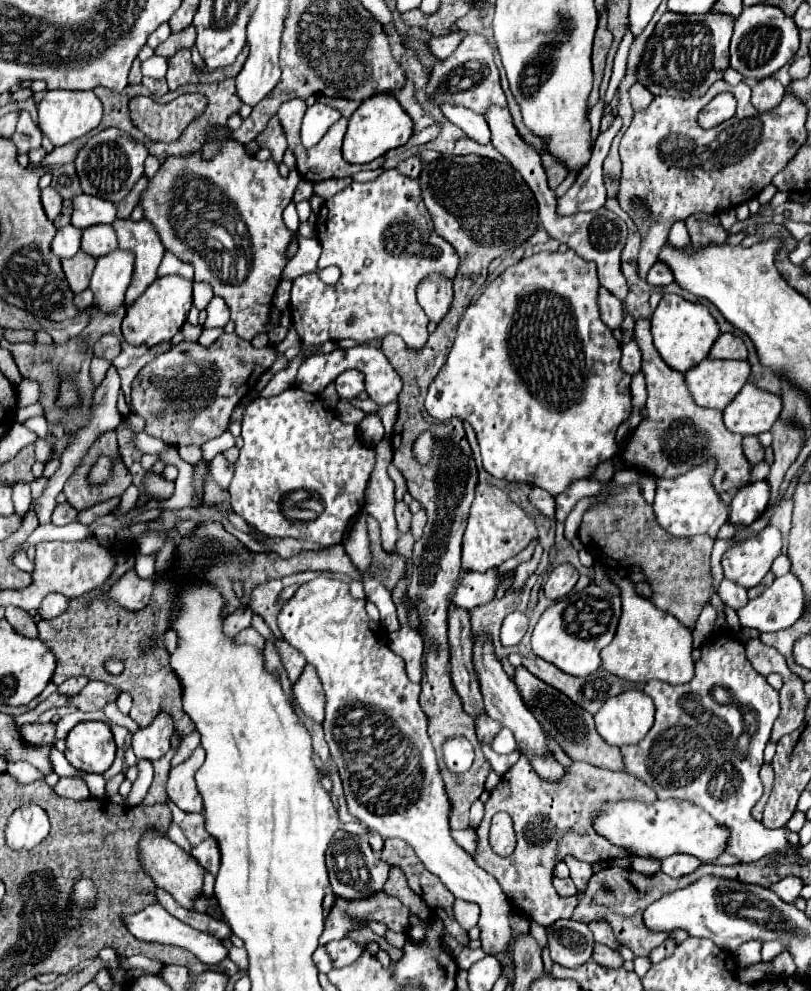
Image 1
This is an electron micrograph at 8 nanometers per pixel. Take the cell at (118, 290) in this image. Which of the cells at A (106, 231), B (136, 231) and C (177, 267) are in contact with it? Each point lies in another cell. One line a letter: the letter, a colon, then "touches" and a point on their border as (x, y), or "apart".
A: touches (107, 253)
B: touches (132, 270)
C: apart

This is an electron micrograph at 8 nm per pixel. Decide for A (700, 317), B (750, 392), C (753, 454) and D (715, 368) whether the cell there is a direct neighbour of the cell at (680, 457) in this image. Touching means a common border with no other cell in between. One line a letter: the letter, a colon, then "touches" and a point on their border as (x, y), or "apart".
A: touches (659, 353)
B: touches (728, 428)
C: touches (744, 452)
D: touches (694, 400)

